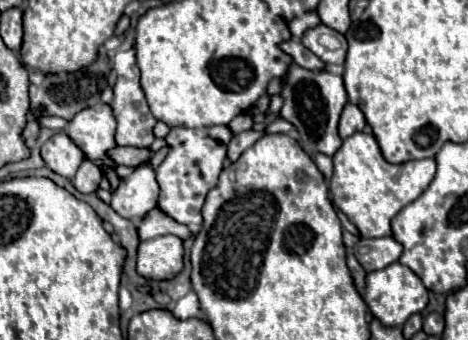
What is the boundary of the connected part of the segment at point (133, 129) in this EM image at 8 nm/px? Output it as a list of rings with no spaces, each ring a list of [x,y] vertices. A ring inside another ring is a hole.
[[[140,76],[122,78],[114,86],[114,100],[110,104],[118,122],[116,142],[118,146],[150,146],[154,142],[152,128],[156,118],[152,116],[144,92],[140,88]]]

